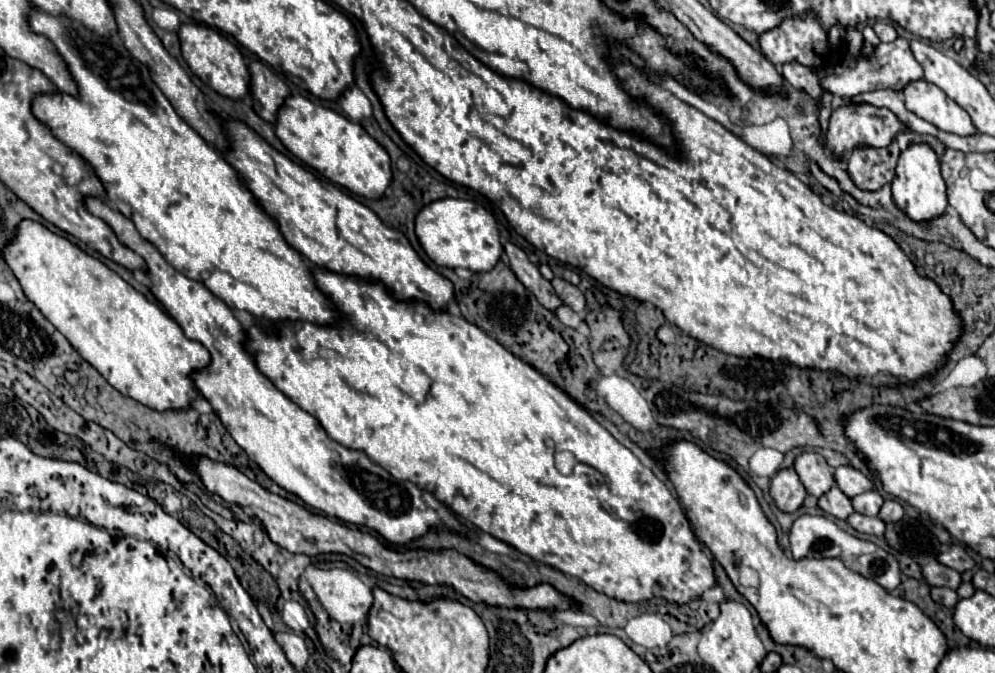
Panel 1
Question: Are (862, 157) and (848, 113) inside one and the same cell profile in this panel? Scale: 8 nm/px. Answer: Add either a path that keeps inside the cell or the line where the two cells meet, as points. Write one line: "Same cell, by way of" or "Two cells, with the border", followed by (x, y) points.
Two cells, with the border (844, 160), (851, 152), (853, 152), (853, 150), (856, 150), (857, 148), (886, 148), (887, 146), (890, 146), (894, 141), (896, 141)

